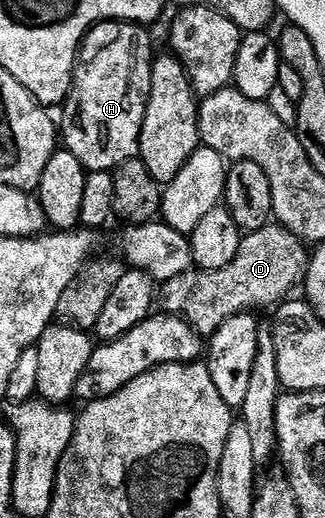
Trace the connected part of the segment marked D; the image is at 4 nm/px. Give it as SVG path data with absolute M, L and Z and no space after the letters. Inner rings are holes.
M268 224L260 230L244 233L241 248L237 248L237 256L231 264L216 270L192 268L166 282L166 313L183 319L200 338L210 339L233 315L258 311L258 306L274 307L282 303L290 295L287 293L302 283L308 257L309 250L303 239L282 224Z

